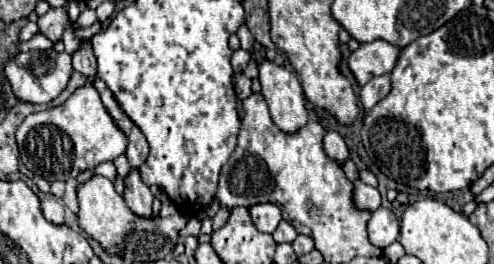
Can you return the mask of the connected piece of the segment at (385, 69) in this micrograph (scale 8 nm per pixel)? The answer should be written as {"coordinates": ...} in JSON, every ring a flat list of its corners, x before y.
{"coordinates":[[372,41,362,43,356,51,348,57,348,67,356,77,358,85,364,87,372,77,390,73,398,59,398,49,386,41]]}

